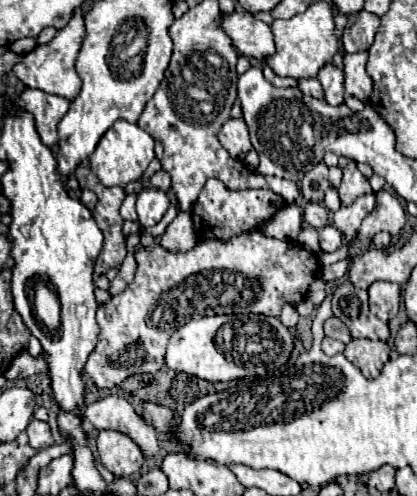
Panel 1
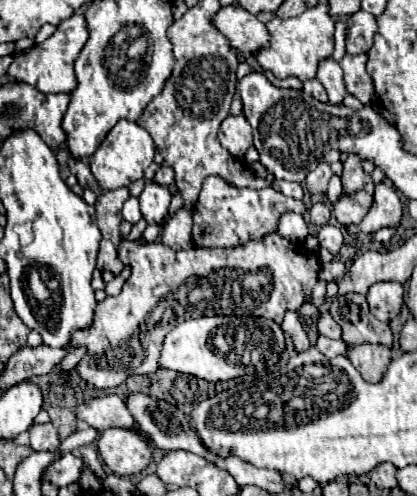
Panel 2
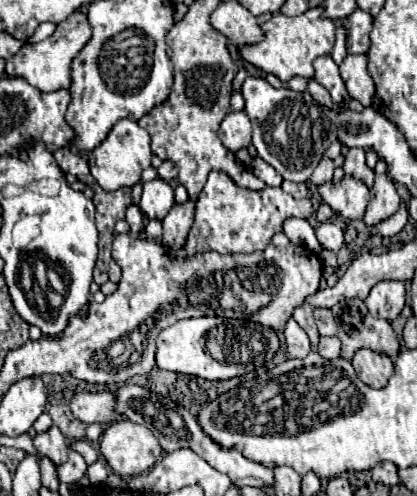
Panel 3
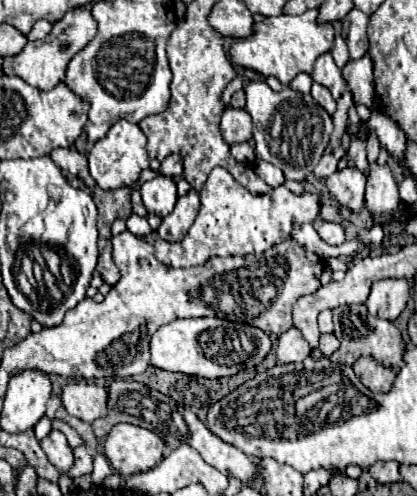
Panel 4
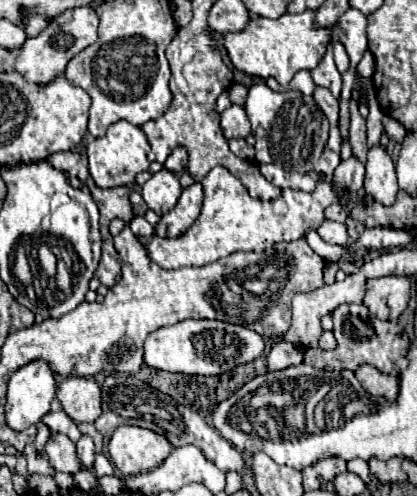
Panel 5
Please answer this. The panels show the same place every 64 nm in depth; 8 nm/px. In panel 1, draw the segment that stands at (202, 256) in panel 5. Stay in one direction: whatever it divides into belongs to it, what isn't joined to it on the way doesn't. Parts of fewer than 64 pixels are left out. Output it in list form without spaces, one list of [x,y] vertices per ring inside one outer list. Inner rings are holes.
[[[210,178],[204,184],[204,188],[194,204],[192,220],[194,220],[194,228],[198,232],[198,238],[228,240],[236,234],[256,230],[260,224],[264,224],[268,218],[272,218],[276,214],[276,210],[280,210],[282,206],[284,206],[284,200],[280,200],[280,196],[276,196],[270,190],[234,192],[234,190],[228,190],[220,180]]]

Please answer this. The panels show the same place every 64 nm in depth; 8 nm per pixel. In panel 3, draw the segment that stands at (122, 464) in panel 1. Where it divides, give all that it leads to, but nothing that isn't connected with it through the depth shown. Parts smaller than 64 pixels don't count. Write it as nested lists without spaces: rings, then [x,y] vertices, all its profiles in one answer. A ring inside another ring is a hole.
[[[132,422],[108,426],[100,438],[100,452],[118,476],[138,476],[150,470],[162,448],[148,428]]]

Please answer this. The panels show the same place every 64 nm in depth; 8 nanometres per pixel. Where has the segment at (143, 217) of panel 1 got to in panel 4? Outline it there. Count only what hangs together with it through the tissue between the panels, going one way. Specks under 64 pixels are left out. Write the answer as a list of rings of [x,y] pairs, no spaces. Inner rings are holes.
[[[158,174],[154,180],[144,182],[140,186],[142,192],[142,202],[148,210],[148,214],[156,214],[160,218],[168,216],[168,212],[172,212],[178,194],[176,194],[176,184],[172,178]]]

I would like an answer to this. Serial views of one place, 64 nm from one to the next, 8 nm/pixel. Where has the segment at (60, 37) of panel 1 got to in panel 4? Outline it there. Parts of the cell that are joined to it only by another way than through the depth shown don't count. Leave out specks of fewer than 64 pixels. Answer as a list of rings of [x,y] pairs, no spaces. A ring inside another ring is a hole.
[[[74,8],[72,12],[66,12],[66,16],[54,24],[52,32],[44,40],[28,42],[24,50],[16,56],[4,58],[2,71],[10,76],[20,76],[30,86],[36,86],[40,90],[52,90],[66,78],[66,66],[78,54],[96,34],[96,22],[92,20],[92,14],[86,8]]]

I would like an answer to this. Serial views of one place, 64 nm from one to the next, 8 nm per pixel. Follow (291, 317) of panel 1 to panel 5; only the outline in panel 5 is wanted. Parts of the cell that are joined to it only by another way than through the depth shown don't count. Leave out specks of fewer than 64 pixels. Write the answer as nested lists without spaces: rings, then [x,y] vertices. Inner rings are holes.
[[[280,340],[278,344],[274,344],[272,352],[268,354],[268,370],[282,370],[288,366],[296,366],[300,364],[304,358],[304,350],[290,342],[290,340]]]

